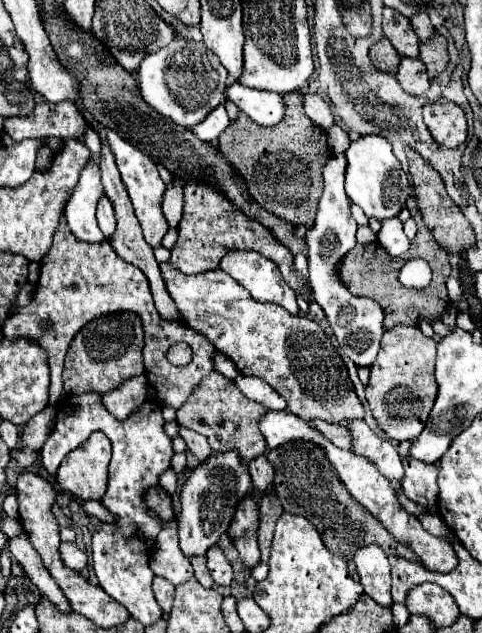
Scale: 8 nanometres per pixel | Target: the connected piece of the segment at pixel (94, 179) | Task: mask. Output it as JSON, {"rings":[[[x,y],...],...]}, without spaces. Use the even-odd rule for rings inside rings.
{"rings":[[[89,159],[89,163],[79,173],[79,181],[64,212],[69,229],[81,241],[101,243],[105,239],[95,219],[95,209],[101,195],[105,195],[105,189],[101,183],[99,163],[95,159]]]}

